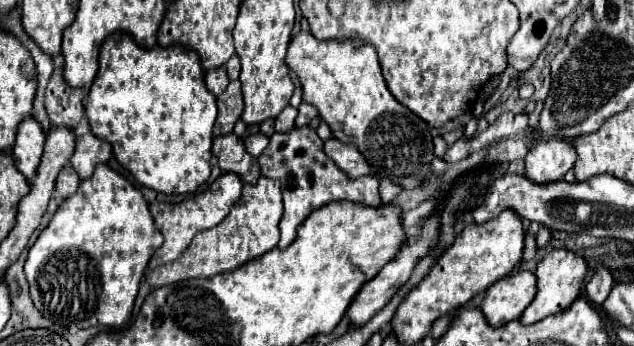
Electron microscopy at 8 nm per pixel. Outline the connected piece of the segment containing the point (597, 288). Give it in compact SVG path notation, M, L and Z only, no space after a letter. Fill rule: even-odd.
M598 268L598 270L594 272L594 276L590 278L590 282L586 284L586 298L588 298L592 304L600 306L600 304L608 298L612 286L614 286L612 274L610 274L606 268Z

